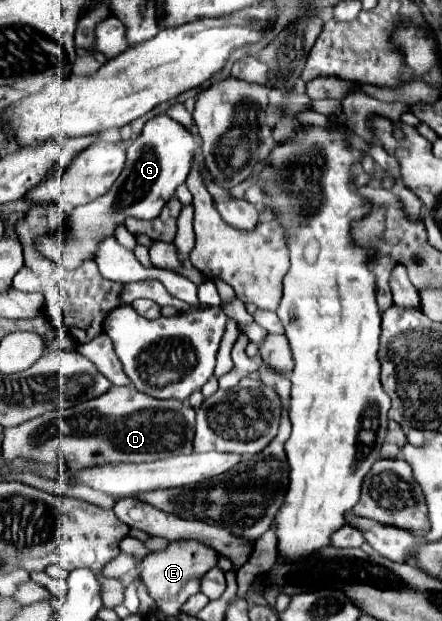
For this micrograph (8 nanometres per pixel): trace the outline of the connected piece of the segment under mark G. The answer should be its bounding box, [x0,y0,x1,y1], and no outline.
[37,114,199,270]

